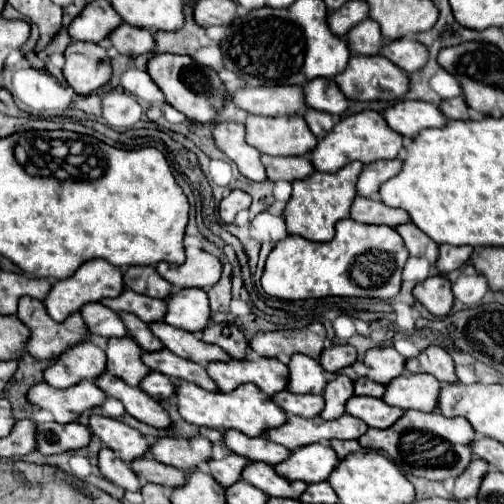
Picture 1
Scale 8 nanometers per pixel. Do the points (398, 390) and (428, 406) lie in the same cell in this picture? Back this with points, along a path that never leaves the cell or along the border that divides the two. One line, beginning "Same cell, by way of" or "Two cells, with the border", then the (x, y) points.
Same cell, by way of (408, 392)

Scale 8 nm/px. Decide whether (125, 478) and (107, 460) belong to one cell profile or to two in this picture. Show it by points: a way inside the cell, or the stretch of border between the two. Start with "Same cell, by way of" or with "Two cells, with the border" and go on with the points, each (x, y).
Same cell, by way of (121, 479)

